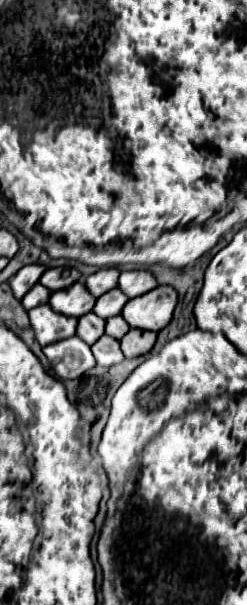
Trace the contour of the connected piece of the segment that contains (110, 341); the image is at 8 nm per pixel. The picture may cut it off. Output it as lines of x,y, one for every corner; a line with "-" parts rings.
106,334
100,336
98,342
92,344
90,348
92,348
92,354
100,366
114,366
124,360
124,354
120,350
118,340
112,336
106,336

